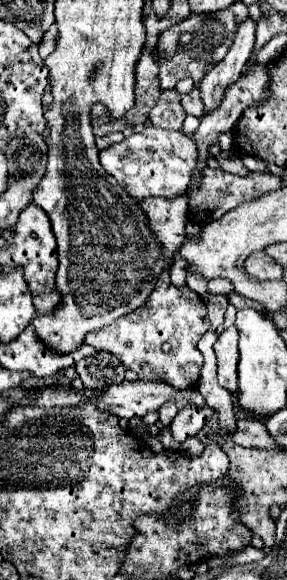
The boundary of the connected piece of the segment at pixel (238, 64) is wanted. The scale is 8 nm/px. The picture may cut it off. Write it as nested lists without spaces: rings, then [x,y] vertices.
[[[246,18],[238,28],[234,44],[230,46],[226,58],[220,64],[216,64],[216,68],[212,68],[200,84],[206,110],[216,108],[222,100],[222,92],[226,90],[226,86],[240,78],[240,74],[246,68],[246,60],[250,58],[250,52],[254,48],[254,40],[256,40],[256,20]]]

